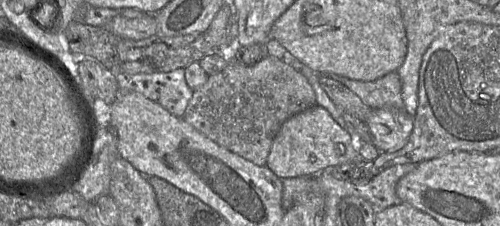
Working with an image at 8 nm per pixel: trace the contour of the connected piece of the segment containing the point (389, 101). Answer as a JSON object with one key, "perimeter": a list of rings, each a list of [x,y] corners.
{"perimeter":[[[397,72],[388,73],[374,81],[353,80],[333,73],[323,75],[345,85],[372,109],[404,110],[402,84]]]}

